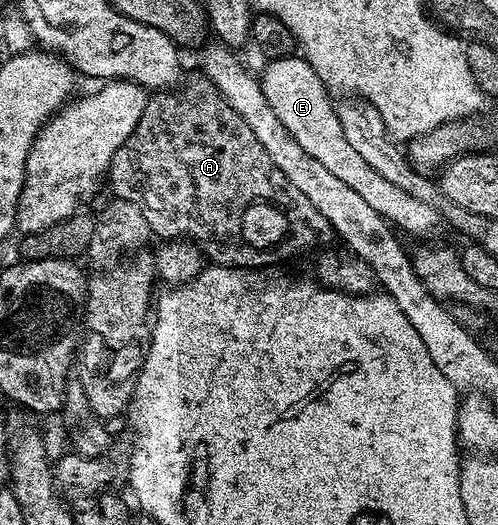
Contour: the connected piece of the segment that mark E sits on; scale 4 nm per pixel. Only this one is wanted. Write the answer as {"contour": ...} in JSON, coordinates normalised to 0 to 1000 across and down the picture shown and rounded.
{"contour":[[[592,103],[540,116],[518,154],[540,202],[554,215],[554,225],[560,225],[578,251],[594,263],[594,270],[602,272],[627,301],[649,310],[683,347],[707,356],[747,400],[781,421],[789,432],[811,446],[815,442],[831,450],[855,450],[886,430],[888,417],[880,398],[831,377],[817,364],[765,337],[709,284],[691,261],[677,204],[669,189],[659,187],[655,162],[612,109]]]}

